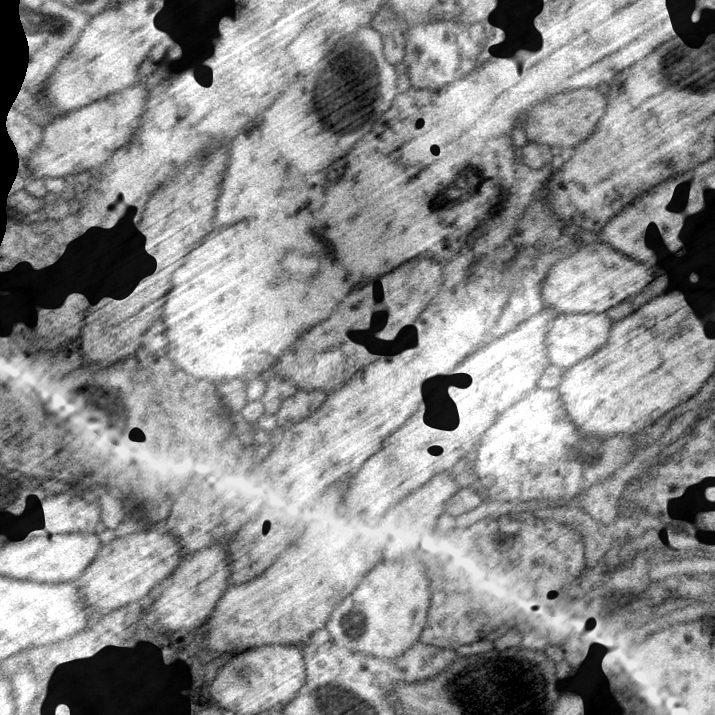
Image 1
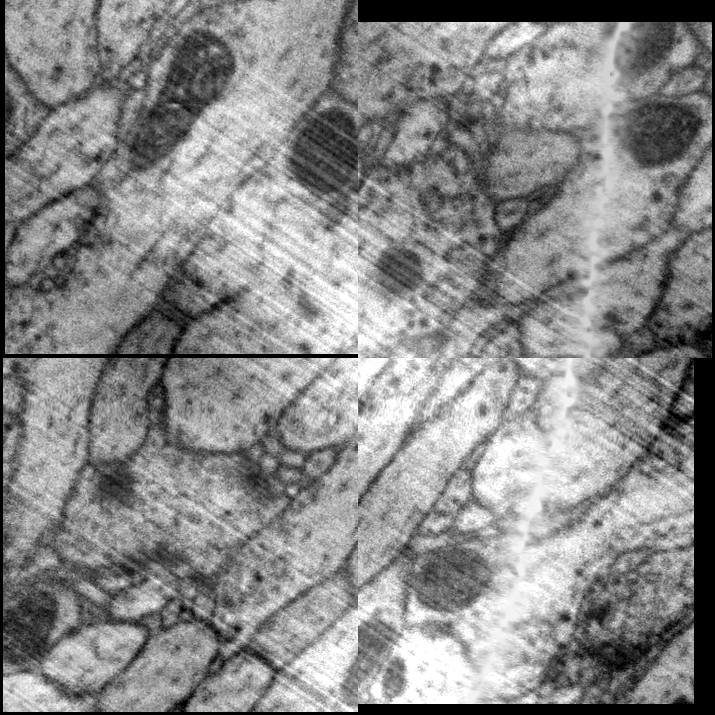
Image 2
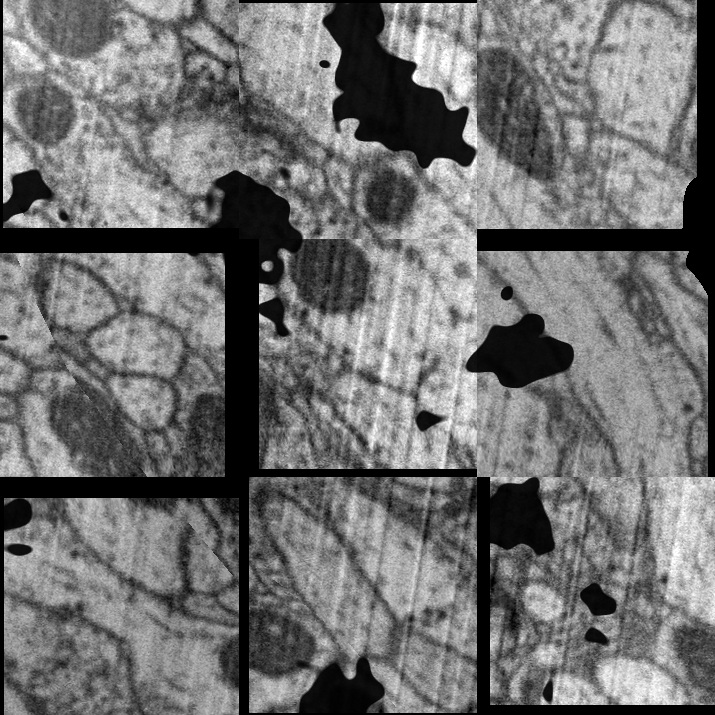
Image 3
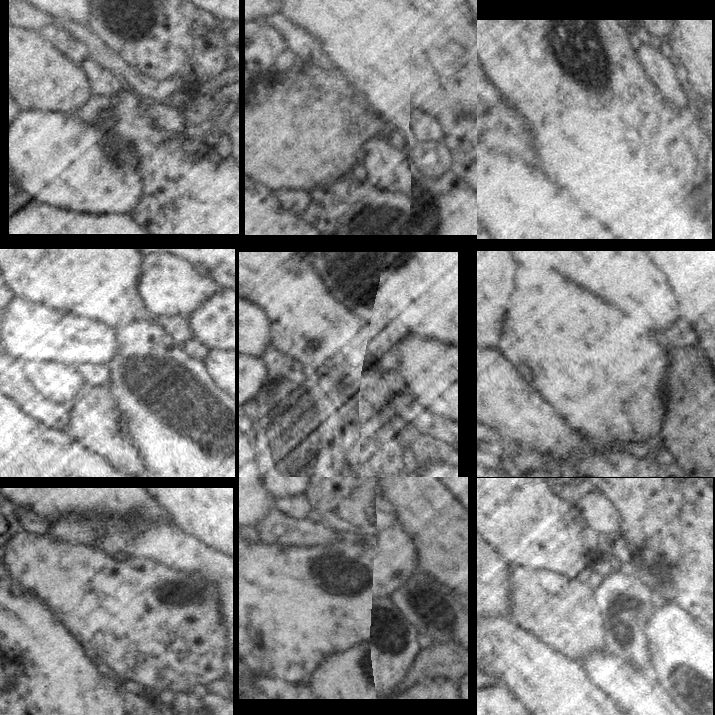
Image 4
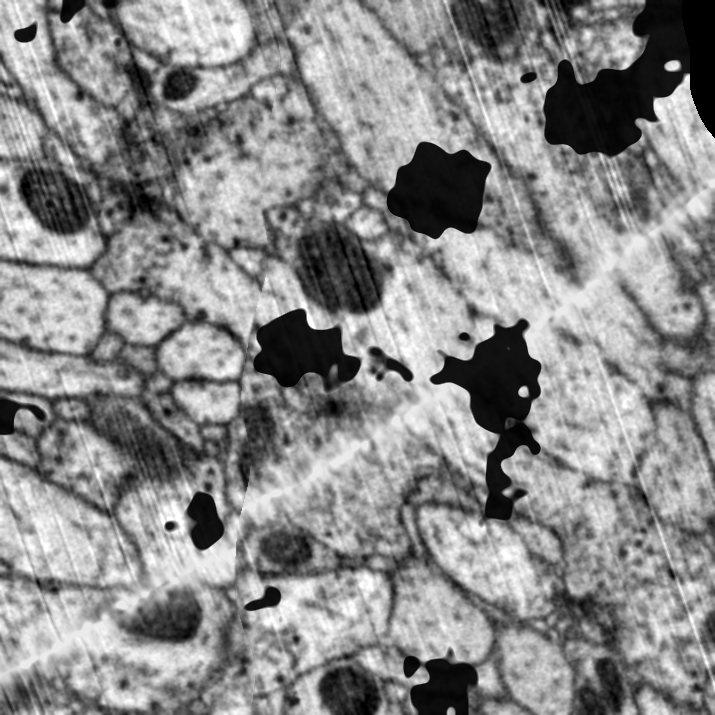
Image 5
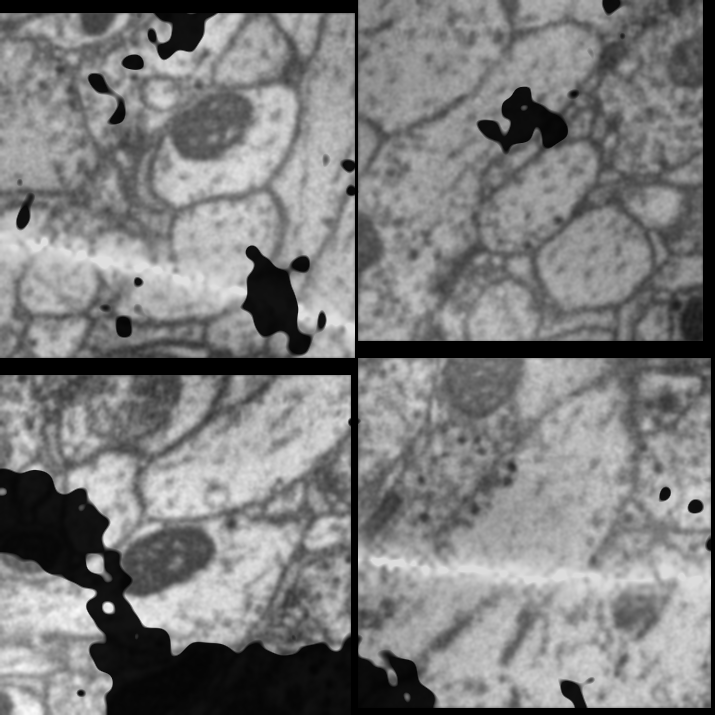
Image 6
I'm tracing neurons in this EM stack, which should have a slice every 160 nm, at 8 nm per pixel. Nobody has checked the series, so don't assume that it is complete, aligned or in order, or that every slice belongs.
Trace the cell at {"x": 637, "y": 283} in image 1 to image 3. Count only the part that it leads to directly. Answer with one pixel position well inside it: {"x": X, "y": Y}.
{"x": 133, "y": 343}

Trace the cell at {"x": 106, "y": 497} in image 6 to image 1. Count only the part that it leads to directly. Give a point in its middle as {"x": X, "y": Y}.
{"x": 660, "y": 355}

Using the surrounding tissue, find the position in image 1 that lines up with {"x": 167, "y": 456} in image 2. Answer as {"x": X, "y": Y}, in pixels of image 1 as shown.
{"x": 143, "y": 390}

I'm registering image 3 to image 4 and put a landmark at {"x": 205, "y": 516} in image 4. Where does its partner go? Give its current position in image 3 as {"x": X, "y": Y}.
{"x": 148, "y": 569}

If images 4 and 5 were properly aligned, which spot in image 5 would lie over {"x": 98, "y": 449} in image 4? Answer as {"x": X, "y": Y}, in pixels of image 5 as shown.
{"x": 40, "y": 480}

